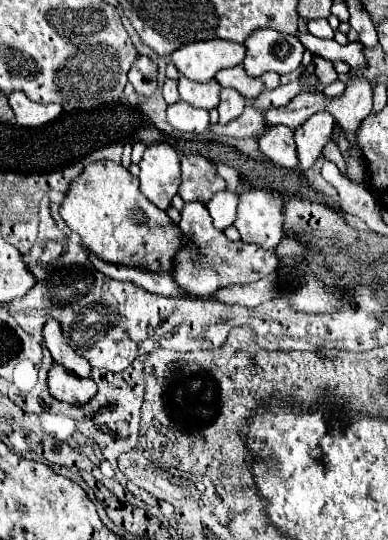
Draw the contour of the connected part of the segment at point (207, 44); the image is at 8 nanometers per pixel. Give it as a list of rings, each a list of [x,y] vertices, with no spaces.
[[[204,40],[182,46],[170,54],[178,72],[194,82],[210,82],[218,70],[242,64],[246,48],[226,40]]]

